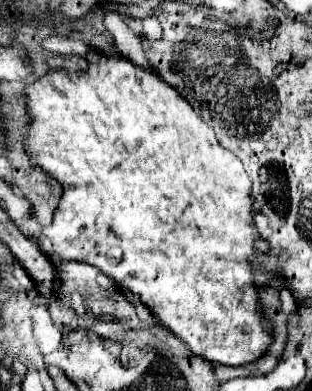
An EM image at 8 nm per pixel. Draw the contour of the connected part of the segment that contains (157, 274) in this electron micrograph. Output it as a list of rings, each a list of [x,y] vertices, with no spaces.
[[[90,49],[90,53],[82,55],[82,59],[86,59],[88,63],[86,71],[70,71],[66,67],[50,69],[46,75],[26,85],[26,97],[28,97],[26,113],[30,117],[30,125],[28,125],[28,135],[24,139],[24,151],[32,165],[40,165],[42,169],[48,171],[52,179],[56,179],[62,185],[62,197],[56,207],[52,227],[32,231],[32,225],[28,227],[24,225],[24,235],[28,235],[38,245],[42,241],[52,243],[52,247],[40,245],[40,251],[50,259],[78,259],[96,265],[102,273],[118,281],[122,287],[130,289],[164,327],[168,327],[176,337],[180,337],[190,347],[194,355],[202,355],[208,361],[232,365],[232,367],[256,361],[272,343],[270,337],[272,331],[270,325],[264,321],[262,305],[258,301],[254,281],[252,281],[250,257],[254,255],[254,243],[256,239],[260,239],[260,233],[254,225],[256,213],[250,197],[252,181],[244,171],[240,159],[218,143],[214,131],[194,113],[190,103],[174,87],[170,87],[152,67],[140,67],[124,57],[100,49]]]

